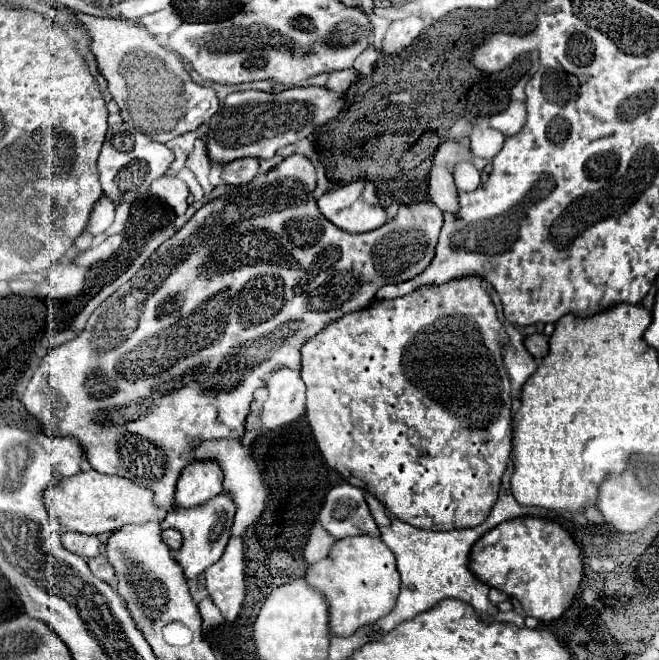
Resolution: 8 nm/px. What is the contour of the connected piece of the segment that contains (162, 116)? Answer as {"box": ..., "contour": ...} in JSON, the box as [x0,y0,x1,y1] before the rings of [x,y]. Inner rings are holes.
{"box":[75,14,219,144],"contour":[[[77,14],[75,20],[89,32],[89,36],[93,40],[91,50],[97,56],[99,72],[109,82],[109,92],[111,92],[113,100],[119,104],[121,118],[129,126],[133,126],[139,132],[145,132],[149,138],[165,144],[185,132],[197,130],[201,124],[207,124],[211,120],[211,116],[217,112],[219,100],[217,100],[215,90],[197,86],[191,80],[191,76],[187,74],[187,70],[183,68],[181,58],[177,54],[173,54],[171,50],[163,48],[145,28],[141,28],[141,24],[131,24],[123,18],[95,18],[95,16],[87,16],[87,14]]]}

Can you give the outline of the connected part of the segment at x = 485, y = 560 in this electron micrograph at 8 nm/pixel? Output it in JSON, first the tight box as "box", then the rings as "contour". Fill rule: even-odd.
{"box":[469,518,583,622],"contour":[[[513,518],[491,528],[471,548],[469,570],[483,584],[517,598],[527,616],[541,622],[557,620],[571,604],[583,578],[583,558],[573,538],[543,518]]]}

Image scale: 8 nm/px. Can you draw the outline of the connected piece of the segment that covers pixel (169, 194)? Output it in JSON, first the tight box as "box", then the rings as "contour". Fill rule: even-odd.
{"box":[151,176,189,216],"contour":[[[161,176],[157,178],[153,184],[151,184],[151,194],[165,200],[177,216],[183,216],[185,210],[187,210],[187,196],[189,196],[189,190],[185,186],[185,182],[173,178],[173,176]]]}

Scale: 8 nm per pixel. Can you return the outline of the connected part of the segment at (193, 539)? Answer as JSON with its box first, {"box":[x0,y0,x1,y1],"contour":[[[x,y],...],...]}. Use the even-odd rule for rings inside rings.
{"box":[163,492,235,580],"contour":[[[221,492],[217,498],[213,498],[211,502],[203,504],[203,506],[185,508],[185,510],[175,508],[165,516],[163,526],[175,528],[185,536],[181,550],[177,550],[173,556],[179,562],[179,566],[183,568],[183,574],[187,580],[195,580],[201,572],[205,572],[211,564],[215,564],[223,556],[223,550],[225,550],[229,536],[231,536],[233,516],[235,516],[235,506],[225,492]]]}

